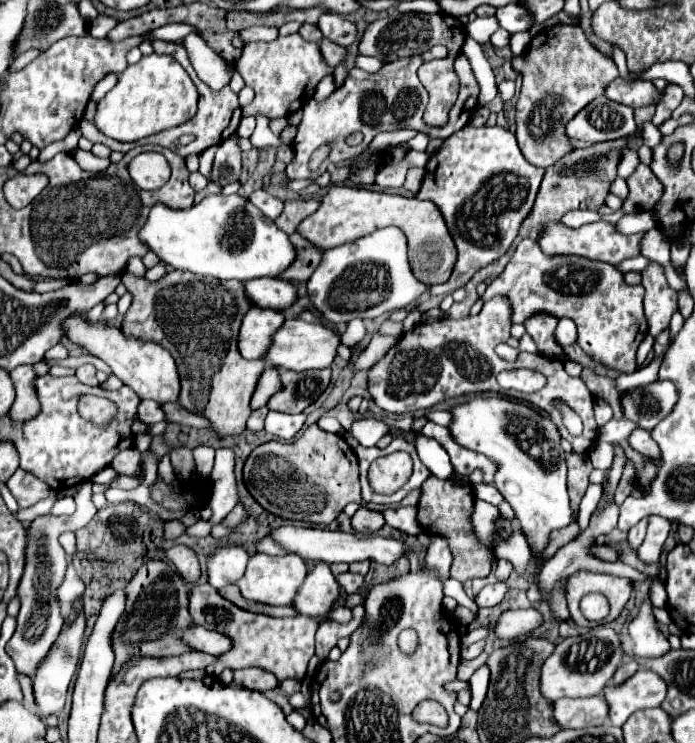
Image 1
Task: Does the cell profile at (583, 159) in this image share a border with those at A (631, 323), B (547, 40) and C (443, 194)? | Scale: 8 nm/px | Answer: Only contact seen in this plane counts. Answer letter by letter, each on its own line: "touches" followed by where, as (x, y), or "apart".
A: touches (511, 256)
B: touches (561, 158)
C: touches (519, 226)

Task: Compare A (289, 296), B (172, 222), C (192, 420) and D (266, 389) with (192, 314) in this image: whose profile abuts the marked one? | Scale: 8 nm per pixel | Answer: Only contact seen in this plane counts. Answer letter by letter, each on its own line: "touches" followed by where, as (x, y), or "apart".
A: touches (246, 294)
B: touches (204, 275)
C: touches (194, 413)
D: touches (255, 388)

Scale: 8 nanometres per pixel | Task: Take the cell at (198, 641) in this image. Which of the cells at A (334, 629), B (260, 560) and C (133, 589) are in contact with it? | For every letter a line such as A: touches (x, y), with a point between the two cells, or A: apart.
A: apart
B: apart
C: touches (181, 638)

